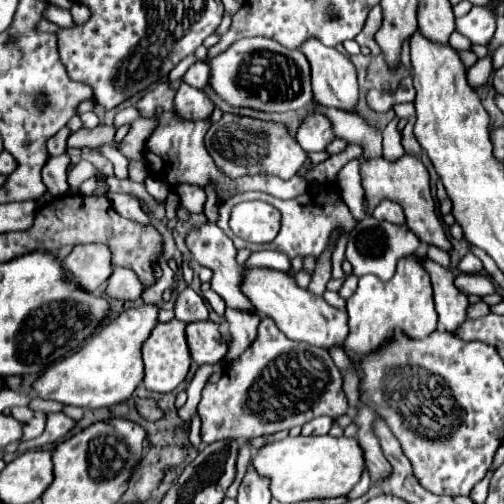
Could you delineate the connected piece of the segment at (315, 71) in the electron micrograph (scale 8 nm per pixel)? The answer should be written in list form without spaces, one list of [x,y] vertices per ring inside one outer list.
[[[310,38],[302,44],[302,52],[308,58],[310,68],[312,68],[314,100],[320,102],[322,106],[328,106],[328,108],[338,108],[338,110],[352,112],[358,104],[358,82],[356,82],[354,64],[348,60],[348,56],[340,54],[336,48],[328,48],[328,46],[320,44],[314,38]]]

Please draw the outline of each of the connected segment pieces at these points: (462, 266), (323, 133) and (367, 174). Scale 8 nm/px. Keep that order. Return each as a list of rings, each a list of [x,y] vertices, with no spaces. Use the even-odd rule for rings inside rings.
[[[468,252],[462,260],[460,260],[460,264],[458,264],[458,270],[460,272],[468,272],[468,274],[474,274],[474,272],[482,272],[484,268],[482,268],[482,262],[480,262],[480,258],[476,258],[472,252]]]
[[[308,112],[296,130],[296,138],[306,152],[322,152],[334,140],[332,122],[322,114]]]
[[[410,154],[400,156],[398,160],[390,162],[384,160],[384,156],[378,158],[360,158],[360,176],[362,176],[362,188],[364,188],[364,198],[368,200],[368,216],[374,212],[374,208],[382,202],[382,200],[392,200],[396,204],[402,206],[404,216],[406,216],[406,224],[408,228],[426,244],[434,244],[438,248],[450,250],[450,242],[444,234],[442,222],[436,216],[436,204],[430,192],[430,178],[428,178],[428,170],[424,168],[424,164],[420,160],[416,160]]]

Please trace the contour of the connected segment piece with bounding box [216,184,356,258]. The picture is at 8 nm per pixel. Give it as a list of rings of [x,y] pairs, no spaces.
[[[316,184],[310,188],[308,194],[302,194],[294,200],[278,200],[274,196],[268,196],[268,194],[262,194],[262,192],[246,192],[244,194],[246,200],[264,200],[268,204],[272,204],[274,208],[280,210],[282,214],[282,226],[280,226],[280,232],[278,236],[268,244],[268,246],[246,246],[244,240],[240,240],[238,236],[232,234],[230,226],[228,226],[228,218],[230,218],[230,210],[240,202],[240,196],[234,196],[234,198],[228,198],[224,202],[220,202],[218,206],[218,226],[226,232],[226,236],[234,242],[234,246],[240,250],[240,248],[250,248],[254,252],[258,250],[278,250],[278,252],[284,252],[288,254],[290,258],[296,258],[296,256],[320,256],[326,248],[328,248],[328,240],[330,240],[330,234],[334,228],[340,228],[340,234],[344,232],[350,232],[354,228],[354,218],[348,210],[348,206],[342,202],[342,196],[334,190],[334,186],[330,184]]]

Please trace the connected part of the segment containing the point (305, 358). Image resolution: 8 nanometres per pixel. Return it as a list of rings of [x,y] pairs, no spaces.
[[[262,318],[250,348],[226,366],[222,378],[216,384],[208,382],[204,386],[202,400],[198,404],[204,444],[224,438],[248,440],[256,436],[272,436],[280,430],[302,426],[318,416],[336,420],[346,412],[348,400],[342,390],[342,374],[332,362],[328,350],[292,342],[270,318]]]

